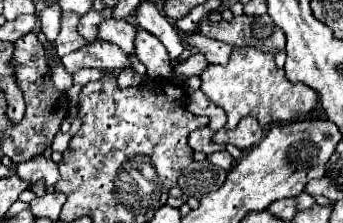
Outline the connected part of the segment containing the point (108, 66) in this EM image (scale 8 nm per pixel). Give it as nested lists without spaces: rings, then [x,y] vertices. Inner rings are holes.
[[[90,42],[88,46],[58,58],[64,68],[74,74],[82,68],[98,68],[98,70],[126,70],[130,68],[130,58],[112,44],[106,42]]]

